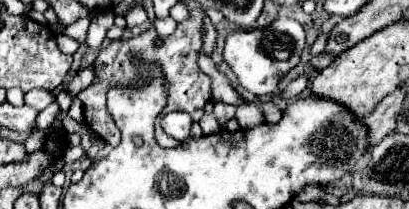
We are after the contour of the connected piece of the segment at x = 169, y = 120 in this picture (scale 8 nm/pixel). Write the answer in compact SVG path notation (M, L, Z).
M167 113L161 121L163 131L177 141L185 141L189 137L191 123L193 123L193 119L187 113Z

